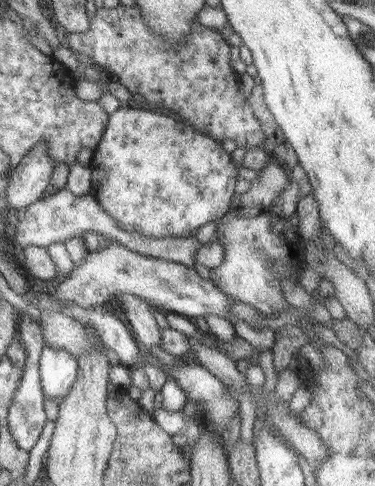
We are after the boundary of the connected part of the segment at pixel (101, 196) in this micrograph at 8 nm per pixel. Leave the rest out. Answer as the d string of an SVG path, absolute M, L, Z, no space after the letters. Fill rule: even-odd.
M121 106L109 117L100 142L93 149L91 192L124 232L140 232L152 238L191 238L208 222L218 221L231 210L237 167L222 143L216 142L171 114L158 109Z

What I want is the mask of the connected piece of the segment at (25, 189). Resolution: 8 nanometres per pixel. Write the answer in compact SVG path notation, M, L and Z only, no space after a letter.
M47 142L35 144L11 170L7 198L18 212L41 199L50 190L56 161L50 156Z

